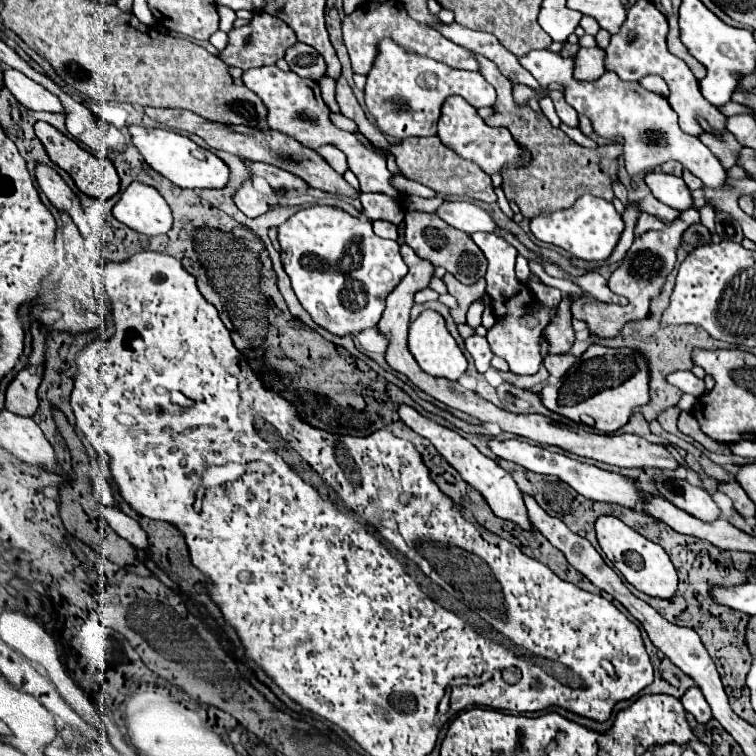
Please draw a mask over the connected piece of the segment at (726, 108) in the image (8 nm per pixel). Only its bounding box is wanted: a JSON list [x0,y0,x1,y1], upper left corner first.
[718,101,752,117]

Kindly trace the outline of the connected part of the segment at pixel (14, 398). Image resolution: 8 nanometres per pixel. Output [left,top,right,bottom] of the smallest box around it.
[7,349,43,417]

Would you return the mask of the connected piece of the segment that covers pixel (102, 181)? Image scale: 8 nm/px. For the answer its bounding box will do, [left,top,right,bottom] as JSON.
[35,121,119,201]

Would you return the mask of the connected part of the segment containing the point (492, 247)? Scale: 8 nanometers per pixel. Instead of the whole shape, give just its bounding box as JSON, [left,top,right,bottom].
[471,233,553,375]

